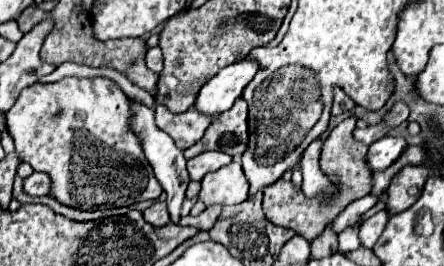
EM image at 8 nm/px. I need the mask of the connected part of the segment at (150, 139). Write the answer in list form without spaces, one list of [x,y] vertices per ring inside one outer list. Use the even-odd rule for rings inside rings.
[[[132,102],[132,108],[136,110],[136,114],[132,118],[132,128],[140,134],[146,158],[148,158],[150,166],[154,168],[154,174],[156,174],[158,182],[162,184],[164,192],[168,194],[166,196],[166,204],[168,204],[168,212],[170,212],[170,222],[172,224],[180,224],[180,218],[182,218],[180,216],[180,208],[182,208],[182,200],[186,196],[186,188],[188,188],[188,182],[190,182],[182,150],[176,148],[174,140],[154,124],[154,110],[152,108],[146,108],[146,106],[138,104],[138,102]]]

